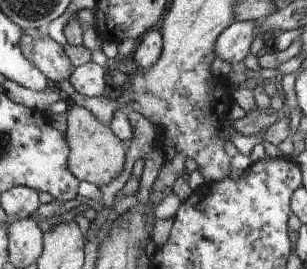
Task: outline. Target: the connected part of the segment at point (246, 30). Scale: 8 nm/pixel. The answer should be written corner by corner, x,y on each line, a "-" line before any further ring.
236,20
225,32
221,33
217,41
218,57
229,62
233,67
239,66
250,54
257,29
256,21

